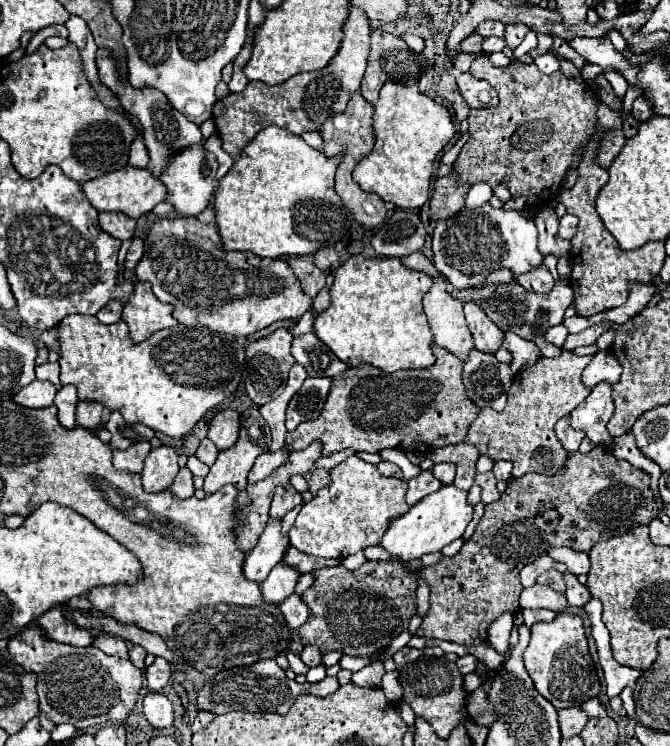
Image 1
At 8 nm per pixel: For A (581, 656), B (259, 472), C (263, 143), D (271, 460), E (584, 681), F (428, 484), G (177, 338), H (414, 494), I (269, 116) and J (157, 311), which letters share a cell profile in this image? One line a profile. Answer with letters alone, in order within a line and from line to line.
A E
B D
C
F H
G
I
J

